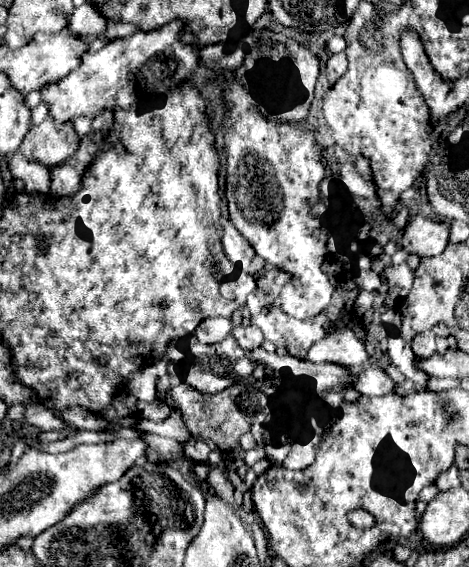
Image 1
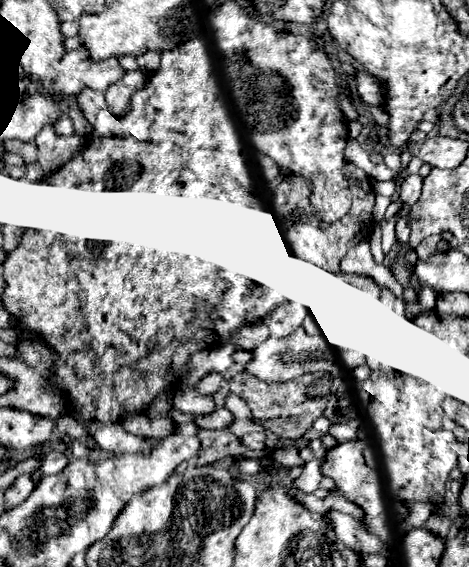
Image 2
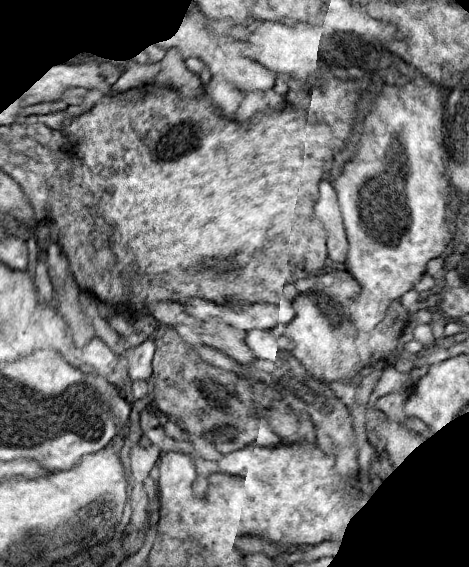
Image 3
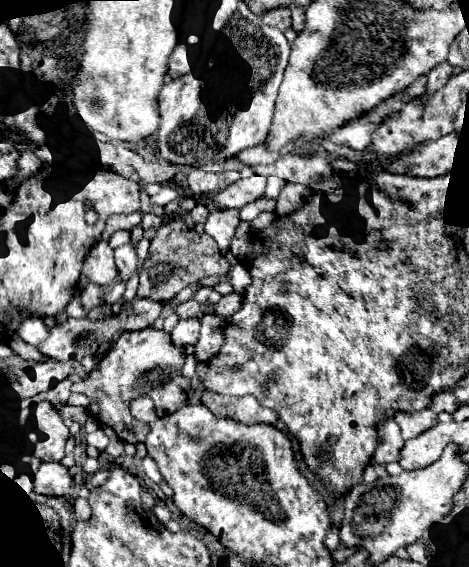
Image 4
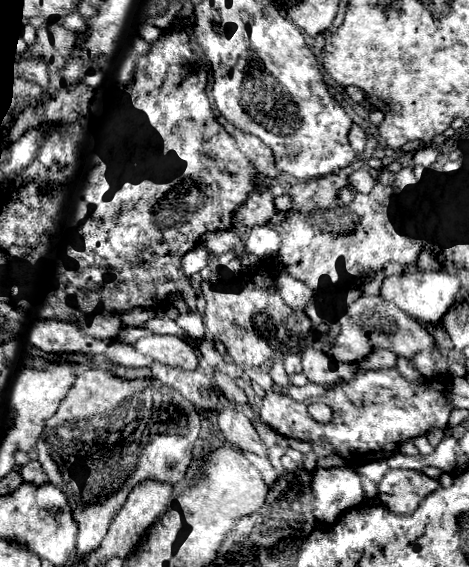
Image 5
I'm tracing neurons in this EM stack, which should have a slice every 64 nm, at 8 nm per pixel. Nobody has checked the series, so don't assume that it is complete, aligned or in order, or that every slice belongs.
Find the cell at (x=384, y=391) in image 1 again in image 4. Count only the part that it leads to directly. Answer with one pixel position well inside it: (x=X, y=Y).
(x=32, y=331)

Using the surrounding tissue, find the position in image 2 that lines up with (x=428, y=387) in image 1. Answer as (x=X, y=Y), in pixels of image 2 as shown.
(x=431, y=300)

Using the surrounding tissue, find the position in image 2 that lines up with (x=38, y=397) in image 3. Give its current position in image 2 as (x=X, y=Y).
(x=154, y=534)

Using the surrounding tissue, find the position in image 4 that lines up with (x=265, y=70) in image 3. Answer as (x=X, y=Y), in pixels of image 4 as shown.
(x=418, y=467)

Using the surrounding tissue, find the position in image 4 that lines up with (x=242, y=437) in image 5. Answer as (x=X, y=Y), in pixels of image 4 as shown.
(x=119, y=153)

